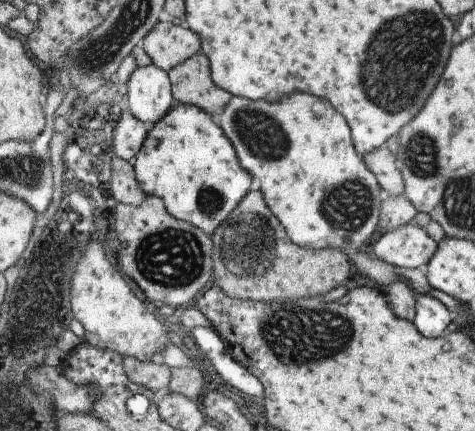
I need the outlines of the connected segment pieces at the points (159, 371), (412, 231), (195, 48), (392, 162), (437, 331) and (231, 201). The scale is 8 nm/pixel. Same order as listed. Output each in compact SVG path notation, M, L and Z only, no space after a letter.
M134 356L124 357L124 364L130 378L152 390L160 392L170 388L173 381L173 368L159 359L143 361Z
M402 225L387 231L370 247L378 259L402 268L418 268L436 252L437 243L418 225Z
M172 21L160 22L146 37L144 48L153 62L171 71L203 52L201 35L192 27Z
M384 144L363 155L366 168L374 174L384 195L400 196L405 192L404 179L400 174L399 161Z
M418 294L415 306L414 326L426 338L436 338L445 332L453 315L438 299L429 294Z
M182 103L174 107L166 118L162 118L162 121L152 126L144 148L140 150L134 161L142 188L149 196L163 198L169 211L176 218L202 228L210 236L229 220L246 196L252 192L253 178L253 174L242 166L233 139L229 137L223 126L218 126L211 117L212 114L208 110L194 104Z

